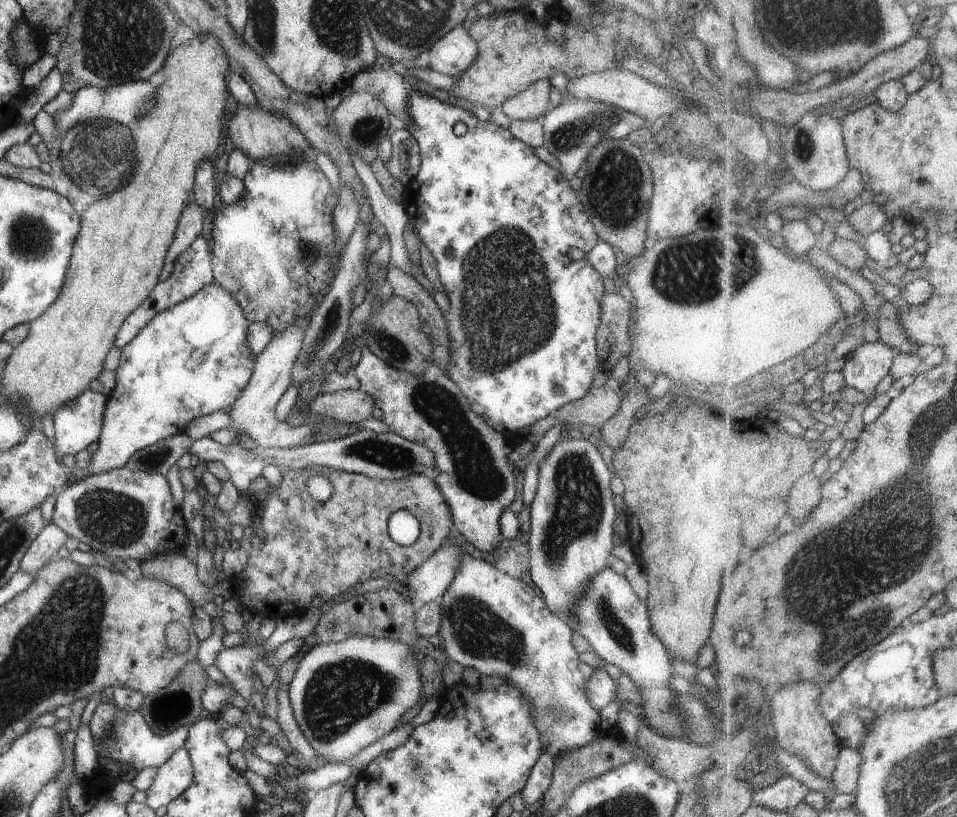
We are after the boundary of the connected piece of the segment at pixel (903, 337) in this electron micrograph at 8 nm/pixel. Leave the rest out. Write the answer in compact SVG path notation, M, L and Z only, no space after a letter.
M885 301L879 310L877 320L879 340L889 345L897 352L908 355L917 355L919 344L913 340L913 336L908 337L908 332L900 319L900 308L892 302Z

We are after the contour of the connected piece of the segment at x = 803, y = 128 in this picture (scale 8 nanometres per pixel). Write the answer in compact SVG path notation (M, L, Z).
M809 111L794 127L785 130L782 161L788 164L795 180L816 191L834 189L851 169L844 139L843 119Z

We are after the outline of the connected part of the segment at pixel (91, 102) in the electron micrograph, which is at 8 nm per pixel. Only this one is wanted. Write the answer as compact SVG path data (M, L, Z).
M145 80L125 82L125 84L118 82L118 84L104 89L91 85L82 86L73 92L74 97L71 104L64 111L54 114L53 118L58 133L63 134L70 126L93 119L115 120L121 124L137 122L137 114L143 114L149 106L153 106L153 92L155 92L155 86L151 82L145 82Z

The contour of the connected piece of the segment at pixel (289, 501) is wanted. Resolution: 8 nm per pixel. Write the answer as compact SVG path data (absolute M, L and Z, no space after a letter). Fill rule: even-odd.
M311 465L310 467L305 467L297 471L281 470L281 472L282 480L279 486L275 486L275 488L269 486L269 492L265 499L259 502L258 506L253 507L253 515L256 508L261 510L261 522L259 522L259 528L261 528L261 530L264 532L263 538L259 538L259 534L257 534L257 532L261 531L257 528L253 528L253 526L251 529L246 530L247 537L252 540L251 551L247 553L248 559L245 563L245 568L243 568L239 574L235 574L235 576L233 576L233 580L235 580L235 592L233 592L232 596L234 596L239 602L240 610L247 609L250 610L250 612L253 612L253 614L259 614L260 616L265 616L275 620L279 616L305 613L307 611L309 602L313 600L313 596L319 596L319 598L321 598L323 601L329 601L331 597L346 592L350 586L354 586L354 584L357 584L357 582L363 582L363 580L369 580L369 578L390 577L391 579L396 579L402 585L407 585L409 575L424 560L427 560L431 554L437 550L437 548L439 548L439 545L444 542L444 539L448 536L449 532L453 530L451 515L447 503L444 501L443 495L437 488L437 485L434 484L433 479L429 478L428 473L411 475L399 480L391 481L389 479L372 479L371 477L365 476L361 473L348 473L321 465ZM311 476L320 476L325 478L325 480L329 480L329 484L332 486L332 491L331 496L329 496L327 500L324 500L323 502L317 502L308 495L306 482L309 480L309 478L311 478ZM399 509L411 512L411 514L413 514L419 523L419 536L416 539L416 542L410 544L409 546L403 546L394 543L393 540L391 540L391 537L388 535L388 518L391 516L391 514L393 514L393 512ZM289 518L295 518L295 520L299 520L299 522L301 522L301 526L303 526L303 530L299 530L299 532L295 532L295 534L291 534L291 536L289 536L289 534L285 532L285 526L283 526L283 522L285 522L285 520L289 520Z

